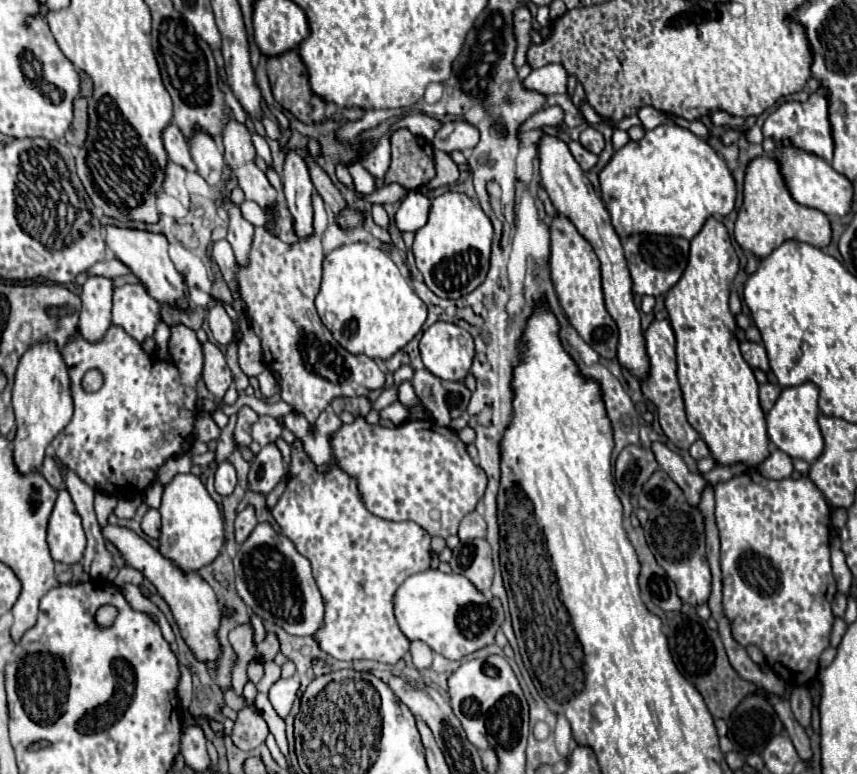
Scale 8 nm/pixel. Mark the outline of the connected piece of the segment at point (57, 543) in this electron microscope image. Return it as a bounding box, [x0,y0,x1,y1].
[47,489,85,565]

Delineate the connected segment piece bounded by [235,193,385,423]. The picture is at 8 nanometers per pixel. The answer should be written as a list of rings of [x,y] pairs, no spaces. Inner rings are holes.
[[[314,193],[313,233],[293,245],[283,243],[269,231],[255,231],[247,265],[235,265],[239,295],[247,307],[249,325],[261,339],[265,367],[281,381],[281,397],[315,423],[321,411],[335,397],[367,395],[385,385],[385,373],[367,355],[345,351],[321,323],[315,309],[315,295],[322,279],[322,236],[328,227],[328,214],[322,198]]]

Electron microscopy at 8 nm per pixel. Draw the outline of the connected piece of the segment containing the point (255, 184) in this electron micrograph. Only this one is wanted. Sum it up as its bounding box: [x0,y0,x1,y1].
[221,119,277,207]

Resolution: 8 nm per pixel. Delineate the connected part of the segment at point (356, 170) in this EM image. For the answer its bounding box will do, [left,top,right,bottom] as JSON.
[349,161,375,195]

